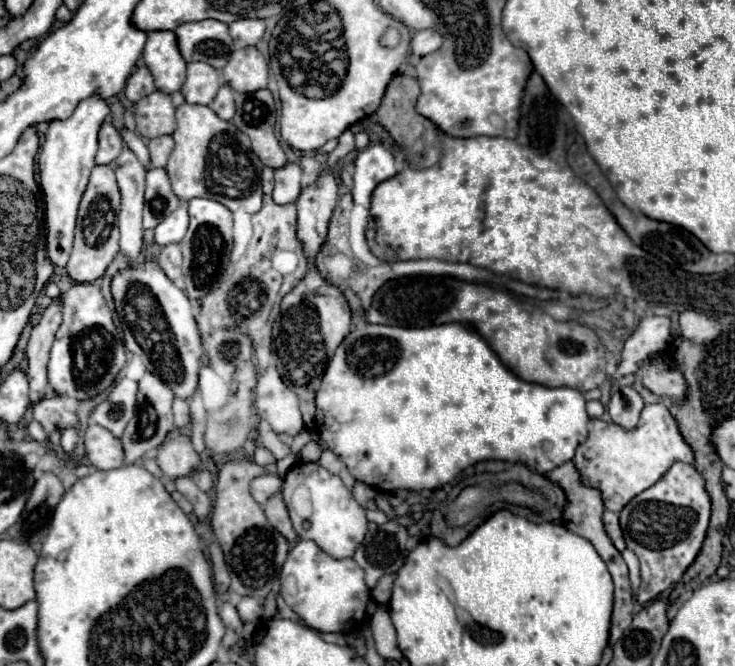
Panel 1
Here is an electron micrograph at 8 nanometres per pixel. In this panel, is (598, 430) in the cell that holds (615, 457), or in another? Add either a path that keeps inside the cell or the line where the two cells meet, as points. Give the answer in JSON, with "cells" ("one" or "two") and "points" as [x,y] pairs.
{"cells":"one","points":[[611,442]]}

